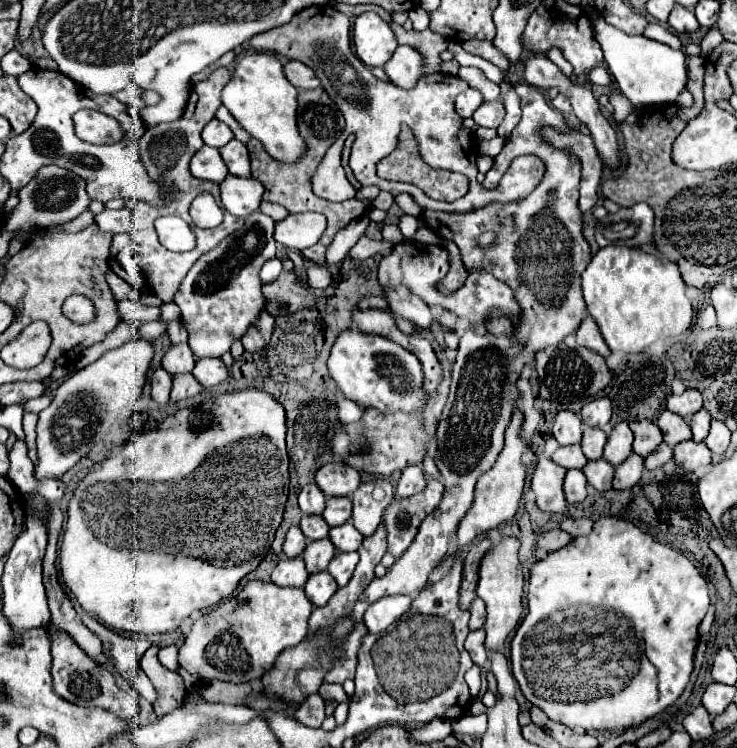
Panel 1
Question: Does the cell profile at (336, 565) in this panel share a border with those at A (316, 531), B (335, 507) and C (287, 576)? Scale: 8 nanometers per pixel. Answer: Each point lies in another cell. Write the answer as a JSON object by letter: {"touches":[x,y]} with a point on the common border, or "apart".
{"A":"apart","B":"apart","C":"apart"}

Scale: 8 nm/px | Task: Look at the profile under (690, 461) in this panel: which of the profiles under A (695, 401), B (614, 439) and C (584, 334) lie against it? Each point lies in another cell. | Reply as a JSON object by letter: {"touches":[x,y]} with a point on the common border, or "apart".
{"A":"apart","B":"apart","C":"apart"}

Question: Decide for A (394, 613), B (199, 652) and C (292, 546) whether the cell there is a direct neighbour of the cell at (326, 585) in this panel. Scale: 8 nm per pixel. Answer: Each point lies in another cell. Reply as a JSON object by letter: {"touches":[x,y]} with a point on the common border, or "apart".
{"A":"apart","B":{"touches":[308,597]},"C":"apart"}

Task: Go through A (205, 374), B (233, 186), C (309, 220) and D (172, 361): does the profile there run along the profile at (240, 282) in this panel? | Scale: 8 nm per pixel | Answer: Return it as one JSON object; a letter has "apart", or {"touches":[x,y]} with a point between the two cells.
{"A":{"touches":[209,357]},"B":{"touches":[251,213]},"C":{"touches":[273,236]},"D":{"touches":[191,350]}}

